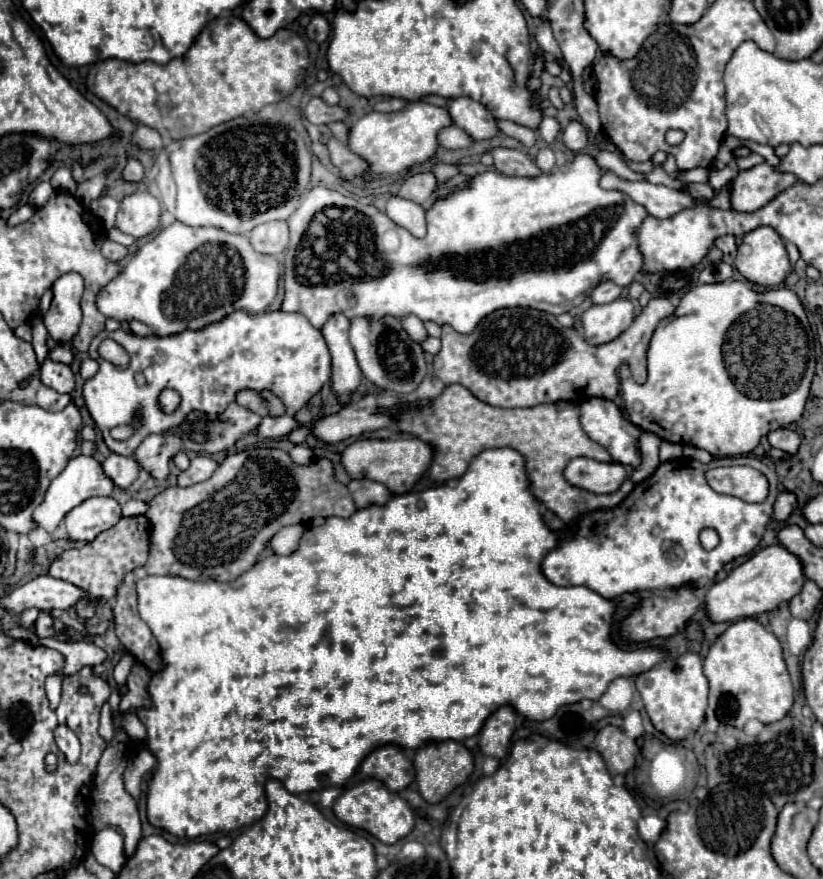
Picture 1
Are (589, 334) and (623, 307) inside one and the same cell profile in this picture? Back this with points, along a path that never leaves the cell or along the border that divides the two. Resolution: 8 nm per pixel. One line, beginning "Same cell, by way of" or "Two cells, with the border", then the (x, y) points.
Same cell, by way of (602, 328), (616, 316)

